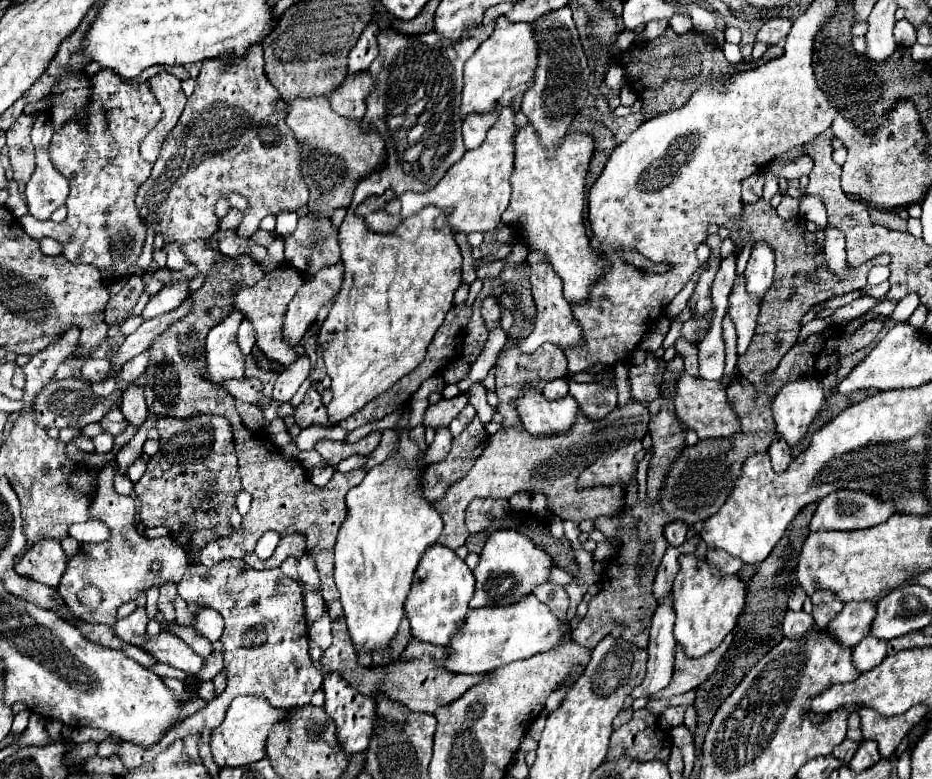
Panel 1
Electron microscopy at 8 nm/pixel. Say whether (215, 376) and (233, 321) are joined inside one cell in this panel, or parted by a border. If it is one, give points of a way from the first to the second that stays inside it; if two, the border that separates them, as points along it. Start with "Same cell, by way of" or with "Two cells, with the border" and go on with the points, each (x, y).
Same cell, by way of (215, 366)

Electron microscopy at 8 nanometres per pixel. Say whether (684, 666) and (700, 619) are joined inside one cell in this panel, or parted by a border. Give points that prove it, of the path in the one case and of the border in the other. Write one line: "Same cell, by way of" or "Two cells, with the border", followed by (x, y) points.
Two cells, with the border (678, 646), (685, 650), (687, 657), (696, 659), (707, 655), (707, 653), (712, 653), (721, 645), (725, 637), (728, 637), (728, 634), (735, 629)

